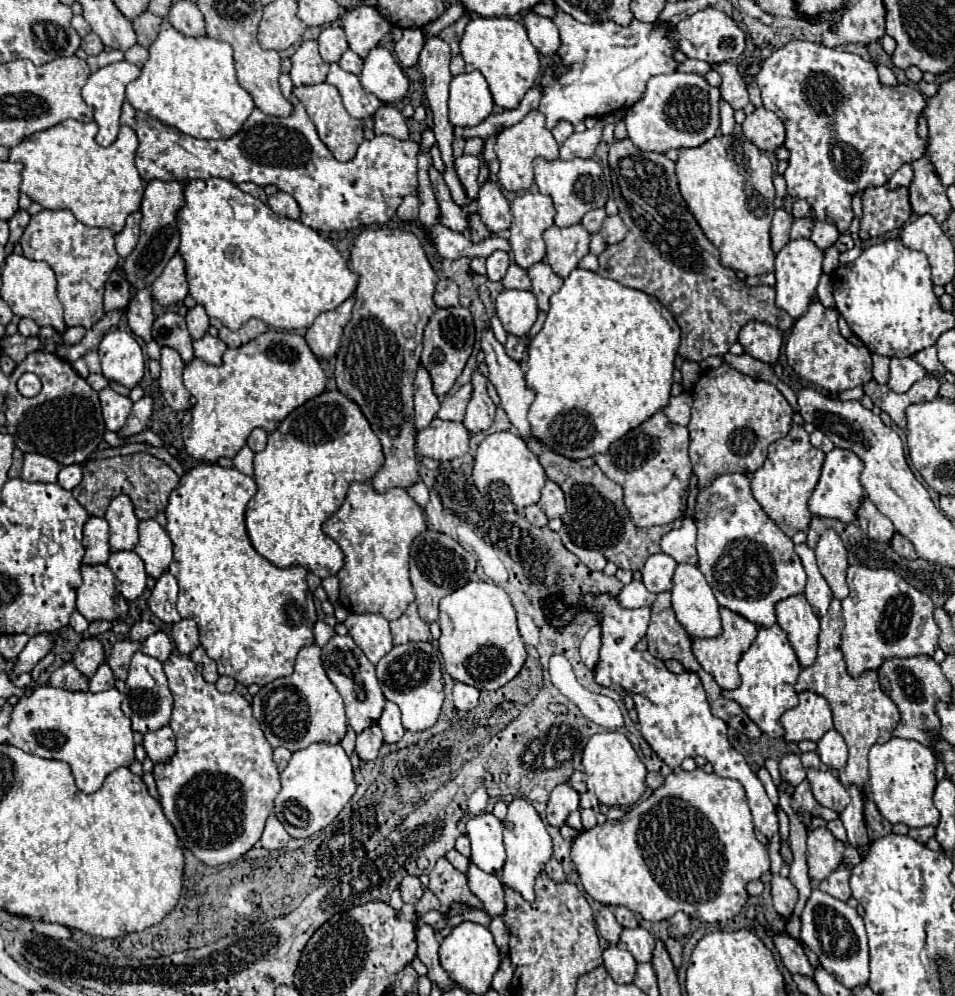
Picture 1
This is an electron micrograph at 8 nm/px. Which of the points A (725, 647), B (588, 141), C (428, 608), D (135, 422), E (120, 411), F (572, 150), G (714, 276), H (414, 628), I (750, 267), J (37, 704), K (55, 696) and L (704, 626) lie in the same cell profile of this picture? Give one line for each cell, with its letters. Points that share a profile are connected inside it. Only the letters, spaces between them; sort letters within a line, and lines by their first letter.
A
B F
C
D
E
G
H
I
J K
L

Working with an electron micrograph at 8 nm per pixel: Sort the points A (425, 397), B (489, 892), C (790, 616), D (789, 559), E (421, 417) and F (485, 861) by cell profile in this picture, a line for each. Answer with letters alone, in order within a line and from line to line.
A E
B
C
D
F

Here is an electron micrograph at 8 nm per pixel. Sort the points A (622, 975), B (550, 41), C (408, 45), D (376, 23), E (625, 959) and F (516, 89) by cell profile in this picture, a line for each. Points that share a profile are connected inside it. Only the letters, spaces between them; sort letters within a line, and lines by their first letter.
A E
B
C
D
F

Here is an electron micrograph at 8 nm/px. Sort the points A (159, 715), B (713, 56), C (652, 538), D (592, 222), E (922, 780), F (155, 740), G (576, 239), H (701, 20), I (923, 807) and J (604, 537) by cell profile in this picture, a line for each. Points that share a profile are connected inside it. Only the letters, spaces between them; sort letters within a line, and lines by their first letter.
A
B H
C J
D
E I
F
G

